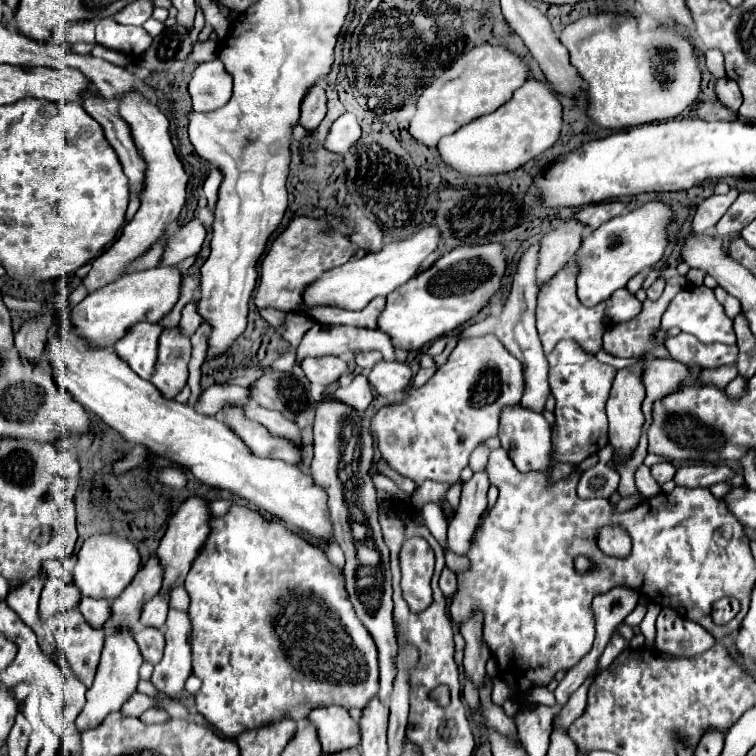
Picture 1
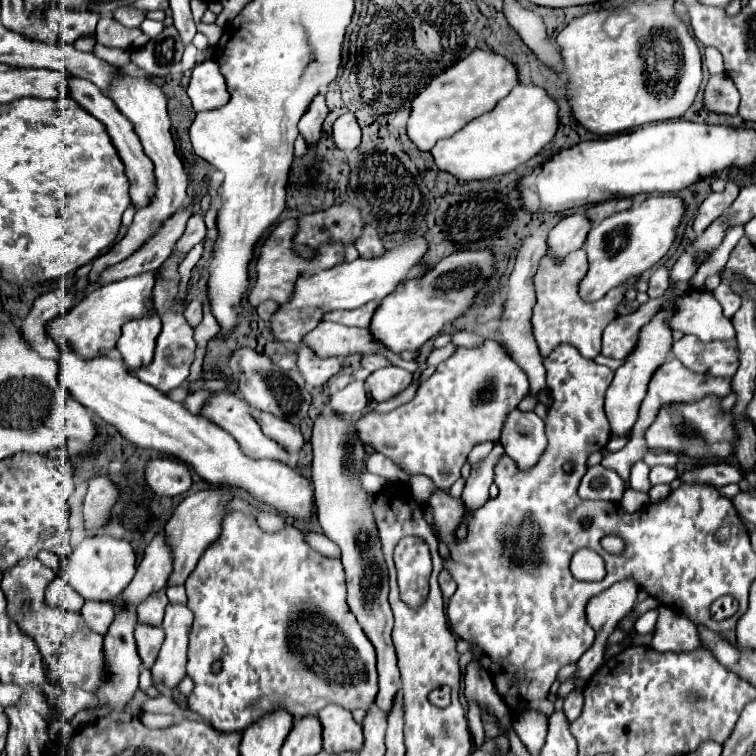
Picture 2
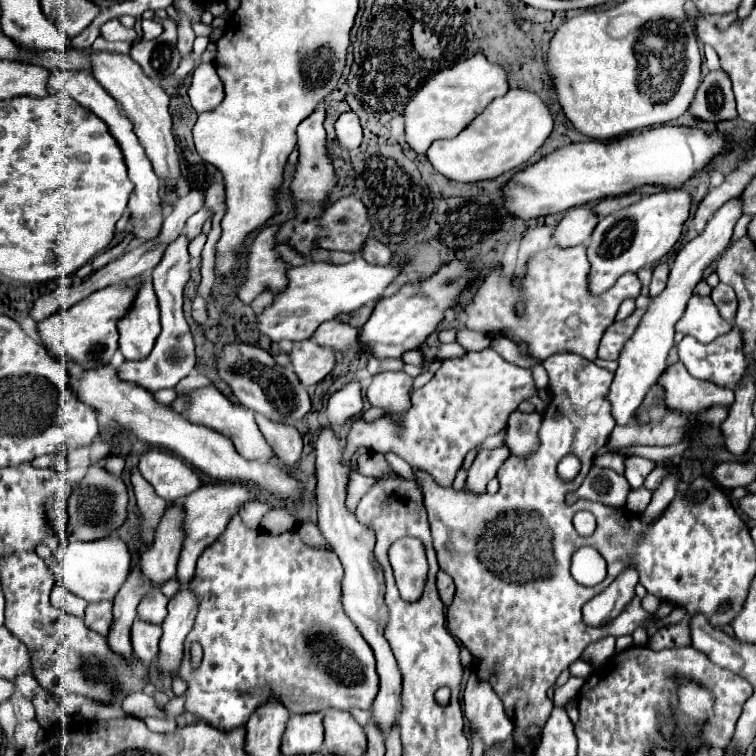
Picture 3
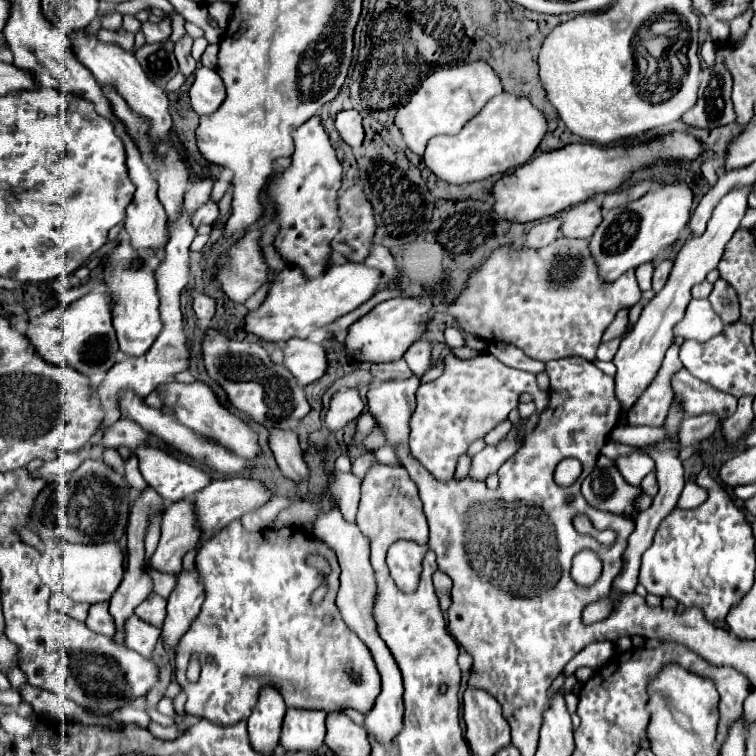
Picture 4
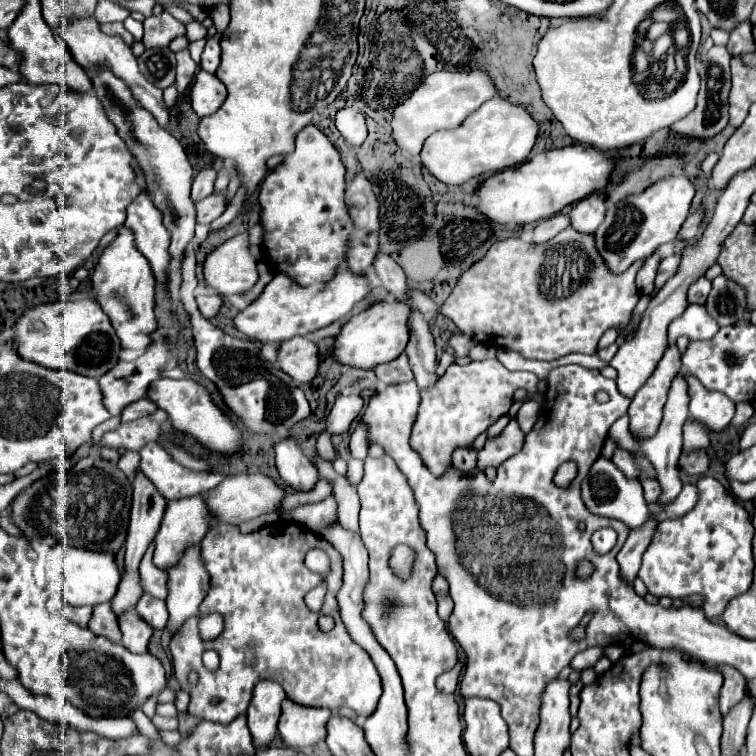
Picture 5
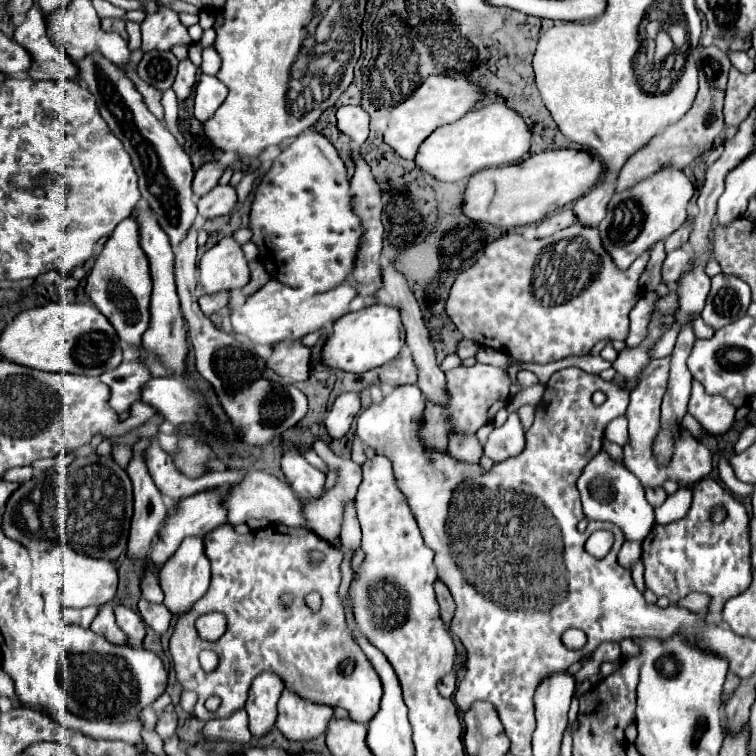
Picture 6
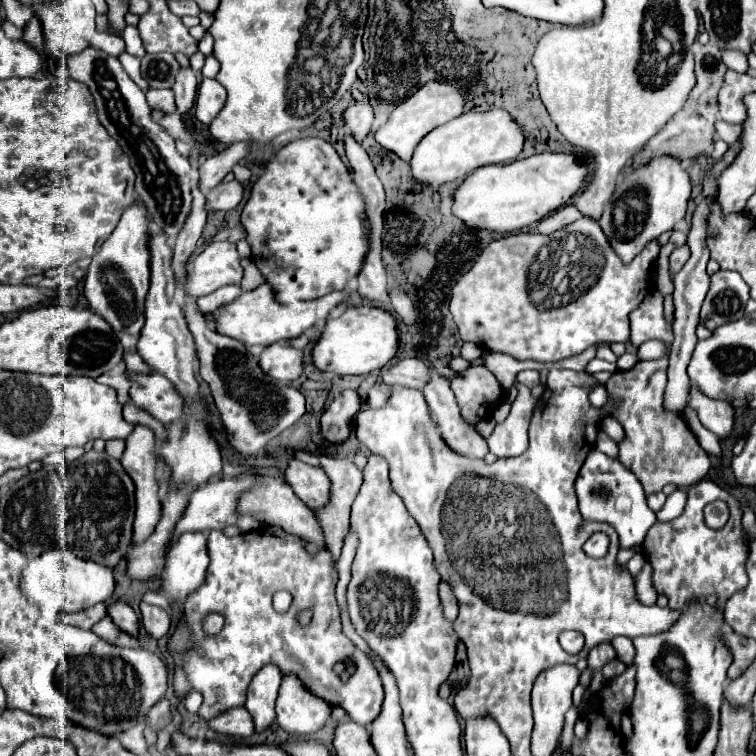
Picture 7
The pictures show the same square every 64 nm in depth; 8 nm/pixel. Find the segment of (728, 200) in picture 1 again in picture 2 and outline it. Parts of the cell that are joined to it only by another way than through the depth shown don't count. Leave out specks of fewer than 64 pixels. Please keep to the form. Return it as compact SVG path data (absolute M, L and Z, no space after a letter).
M728 182L724 192L712 192L698 208L698 214L692 224L694 232L702 234L714 220L718 220L728 210L728 206L736 200L738 192L740 192L740 188L734 182Z

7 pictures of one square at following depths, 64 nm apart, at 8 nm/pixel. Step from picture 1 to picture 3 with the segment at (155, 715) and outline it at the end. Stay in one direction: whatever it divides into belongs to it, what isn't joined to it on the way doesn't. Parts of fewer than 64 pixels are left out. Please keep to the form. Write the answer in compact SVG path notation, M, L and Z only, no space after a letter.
M146 716L144 724L152 730L152 732L174 732L176 730L176 720L166 716L166 718L156 718L156 716Z

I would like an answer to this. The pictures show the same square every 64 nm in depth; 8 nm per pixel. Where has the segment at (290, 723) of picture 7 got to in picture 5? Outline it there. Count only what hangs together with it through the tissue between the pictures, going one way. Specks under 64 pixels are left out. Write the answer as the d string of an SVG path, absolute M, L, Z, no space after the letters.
M290 700L282 702L280 716L280 738L286 746L314 746L324 740L326 722L330 718L330 710L324 708L308 708L292 704Z

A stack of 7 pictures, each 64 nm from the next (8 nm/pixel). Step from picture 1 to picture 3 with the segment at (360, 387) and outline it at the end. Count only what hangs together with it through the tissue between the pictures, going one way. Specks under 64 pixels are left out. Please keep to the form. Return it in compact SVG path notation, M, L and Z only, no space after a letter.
M350 382L342 390L332 394L326 408L332 426L344 424L346 420L358 416L360 412L362 412L362 388L358 382Z

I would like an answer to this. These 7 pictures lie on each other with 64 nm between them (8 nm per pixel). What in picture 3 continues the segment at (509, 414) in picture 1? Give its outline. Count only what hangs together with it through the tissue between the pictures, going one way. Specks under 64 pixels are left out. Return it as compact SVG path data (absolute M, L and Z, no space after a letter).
M516 410L510 414L504 444L508 446L512 456L528 458L536 452L536 448L540 446L540 438L538 438L540 422L542 418L536 412L522 414Z

